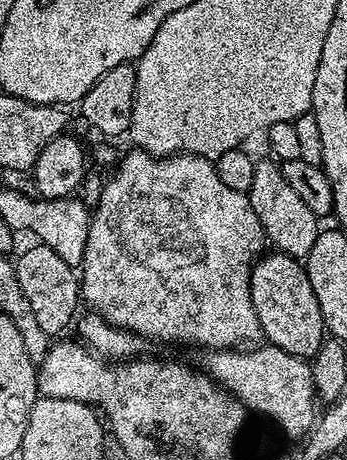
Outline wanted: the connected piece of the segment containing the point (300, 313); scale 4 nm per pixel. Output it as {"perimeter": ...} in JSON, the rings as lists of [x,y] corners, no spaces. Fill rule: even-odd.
{"perimeter":[[[274,250],[271,253],[271,256],[263,255],[250,273],[252,306],[256,306],[262,335],[280,350],[288,350],[288,354],[313,358],[328,338],[324,314],[320,314],[320,302],[316,302],[303,261],[285,252]]]}

